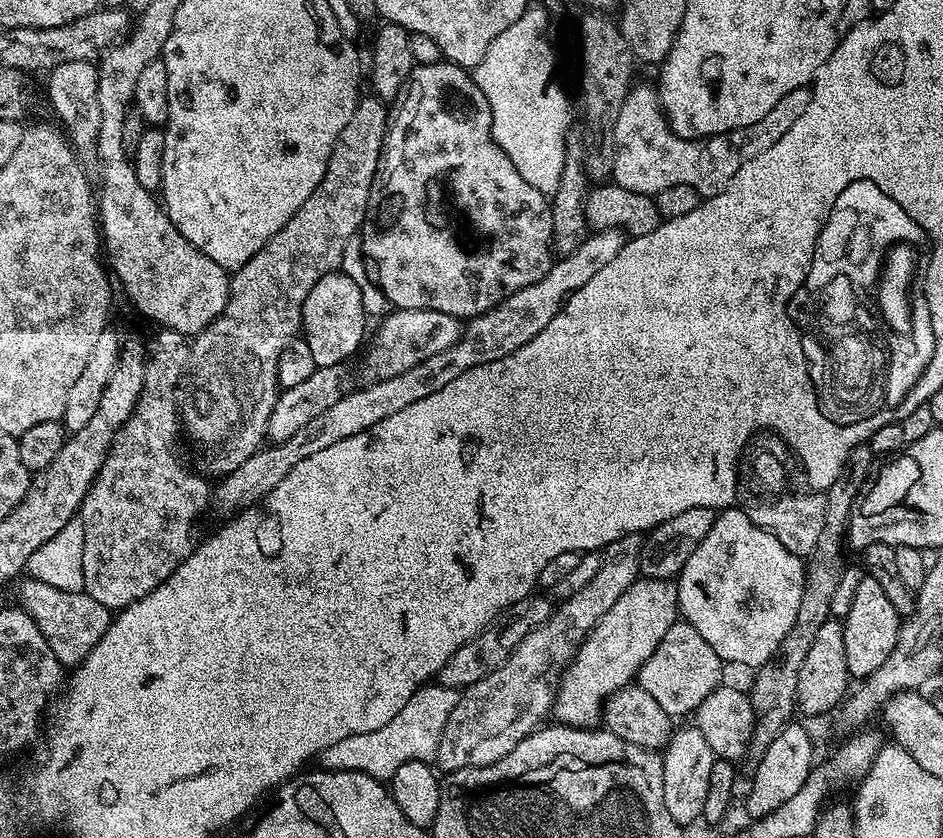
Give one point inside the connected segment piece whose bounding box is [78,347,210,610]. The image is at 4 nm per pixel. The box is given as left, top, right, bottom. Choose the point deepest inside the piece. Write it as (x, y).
(138, 518)

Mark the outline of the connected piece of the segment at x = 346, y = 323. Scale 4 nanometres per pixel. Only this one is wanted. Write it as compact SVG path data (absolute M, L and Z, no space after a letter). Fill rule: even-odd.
M344 270L318 278L318 282L314 282L314 290L306 294L306 302L302 306L302 339L306 346L310 346L317 368L344 364L356 351L361 351L365 343L364 296Z

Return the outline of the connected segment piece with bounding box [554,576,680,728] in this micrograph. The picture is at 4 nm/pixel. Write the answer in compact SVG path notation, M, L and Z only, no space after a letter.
M645 576L634 582L618 602L590 630L590 634L582 642L582 646L576 652L571 664L564 670L560 677L560 686L556 689L556 703L554 705L554 716L559 723L569 724L571 728L592 728L599 725L604 711L604 702L613 696L618 690L629 687L639 677L640 668L654 654L658 642L662 642L666 630L678 623L680 603L678 602L678 590L676 580L659 580Z

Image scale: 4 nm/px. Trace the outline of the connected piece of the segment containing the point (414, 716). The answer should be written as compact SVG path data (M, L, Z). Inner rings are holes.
M439 682L425 683L412 695L410 702L398 710L395 718L386 722L386 726L370 730L370 734L350 734L350 738L342 738L342 742L334 742L334 746L326 746L326 750L318 754L319 767L329 772L361 772L375 780L388 782L394 770L405 762L435 761L442 730L446 730L450 713L459 701L460 692L457 689L447 688Z

